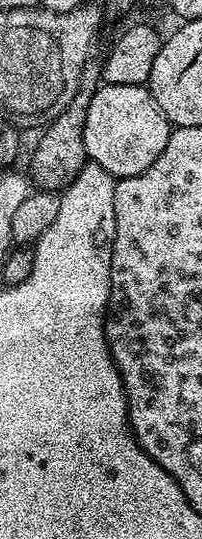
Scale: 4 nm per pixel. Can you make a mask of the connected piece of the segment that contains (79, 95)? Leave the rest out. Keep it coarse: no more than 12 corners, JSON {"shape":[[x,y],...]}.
{"shape":[[86,62],[71,104],[40,131],[34,187],[64,191],[85,167],[83,124],[102,85]]}

